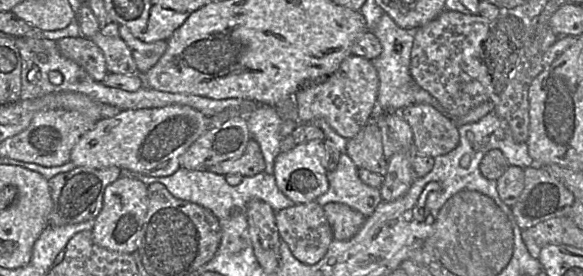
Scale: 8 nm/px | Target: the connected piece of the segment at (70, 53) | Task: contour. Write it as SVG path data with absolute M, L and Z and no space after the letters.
M65 37L57 41L57 47L64 57L80 65L95 81L102 82L108 74L104 54L92 39Z

